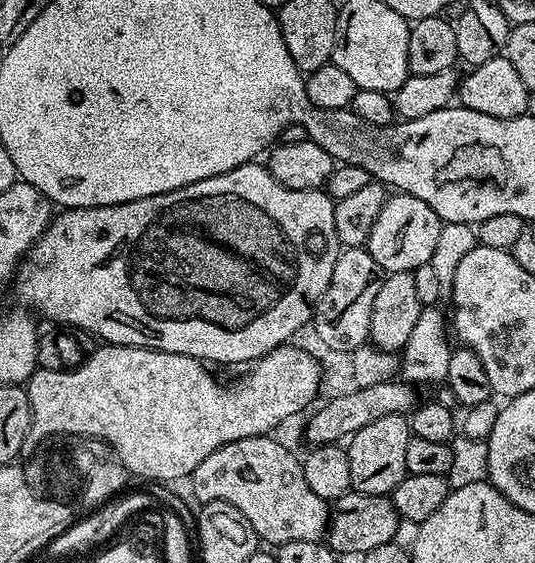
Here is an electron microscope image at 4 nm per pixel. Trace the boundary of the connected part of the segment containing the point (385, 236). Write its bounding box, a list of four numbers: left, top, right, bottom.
[365,192,443,274]

